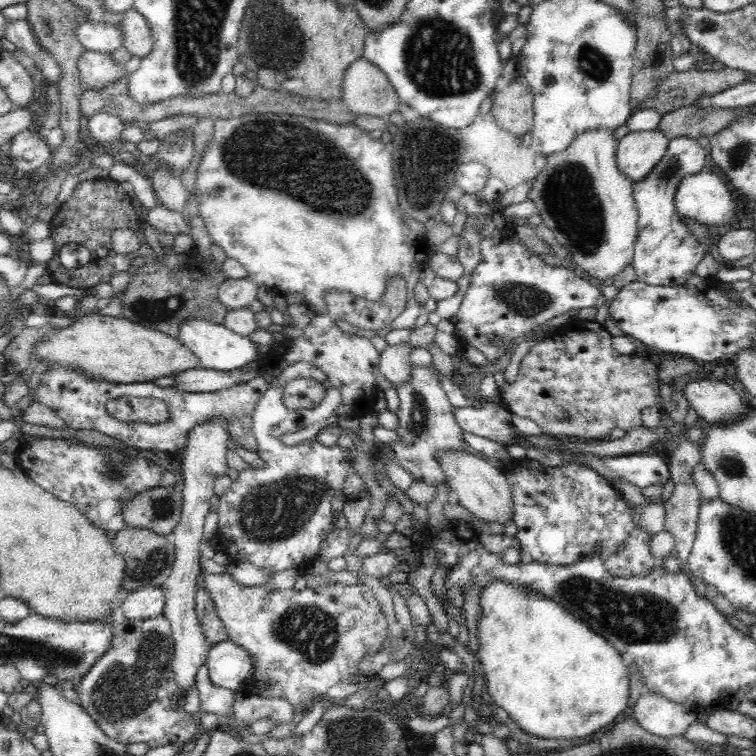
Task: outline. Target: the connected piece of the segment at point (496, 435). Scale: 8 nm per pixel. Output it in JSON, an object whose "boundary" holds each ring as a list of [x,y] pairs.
{"boundary":[[[491,400],[484,403],[485,408],[454,408],[453,417],[458,427],[464,433],[470,433],[482,438],[487,438],[494,442],[506,446],[507,443],[513,445],[513,441],[519,436],[514,424],[512,424],[511,414]]]}

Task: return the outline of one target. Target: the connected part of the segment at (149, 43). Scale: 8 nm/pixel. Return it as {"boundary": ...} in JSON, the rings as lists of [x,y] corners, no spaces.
{"boundary":[[[134,6],[120,16],[118,27],[124,33],[123,46],[132,56],[143,59],[153,47],[152,29],[148,21]]]}

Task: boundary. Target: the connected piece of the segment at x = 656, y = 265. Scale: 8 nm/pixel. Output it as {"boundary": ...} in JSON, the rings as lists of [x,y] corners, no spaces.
{"boundary":[[[676,137],[668,142],[664,157],[658,165],[638,182],[632,182],[632,197],[638,211],[632,265],[640,282],[652,286],[680,286],[693,276],[697,264],[704,258],[704,247],[677,213],[673,198],[679,182],[686,175],[695,175],[707,165],[707,148],[700,147],[696,139]]]}

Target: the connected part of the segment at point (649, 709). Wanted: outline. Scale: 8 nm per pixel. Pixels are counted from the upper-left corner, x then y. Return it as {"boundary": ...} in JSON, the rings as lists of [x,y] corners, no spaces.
{"boundary":[[[646,686],[641,690],[640,698],[631,707],[629,713],[646,732],[662,738],[684,737],[687,728],[696,721],[696,710],[680,703],[668,701],[660,693],[650,693]]]}

